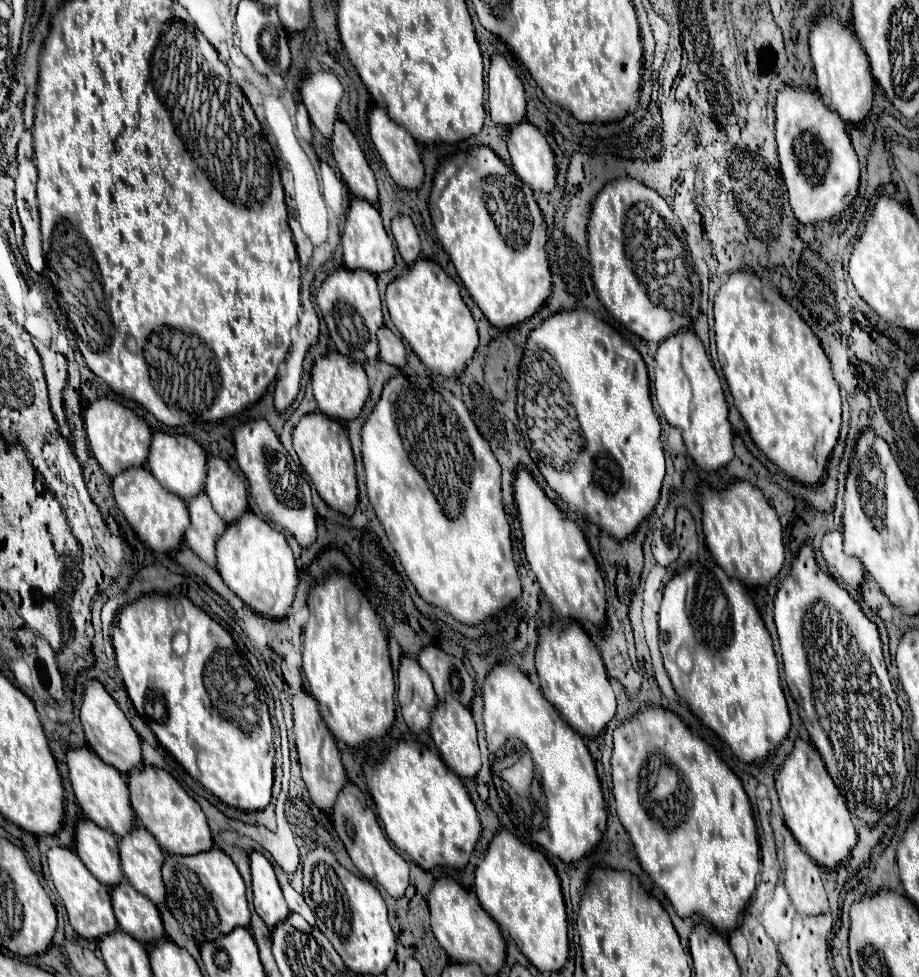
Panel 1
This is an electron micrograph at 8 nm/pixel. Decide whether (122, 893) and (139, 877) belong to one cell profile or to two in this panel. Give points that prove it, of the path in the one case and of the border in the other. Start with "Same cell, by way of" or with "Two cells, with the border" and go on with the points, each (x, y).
Two cells, with the border (125, 879), (133, 885), (133, 888), (137, 889), (137, 892), (152, 900), (156, 907), (161, 908)

